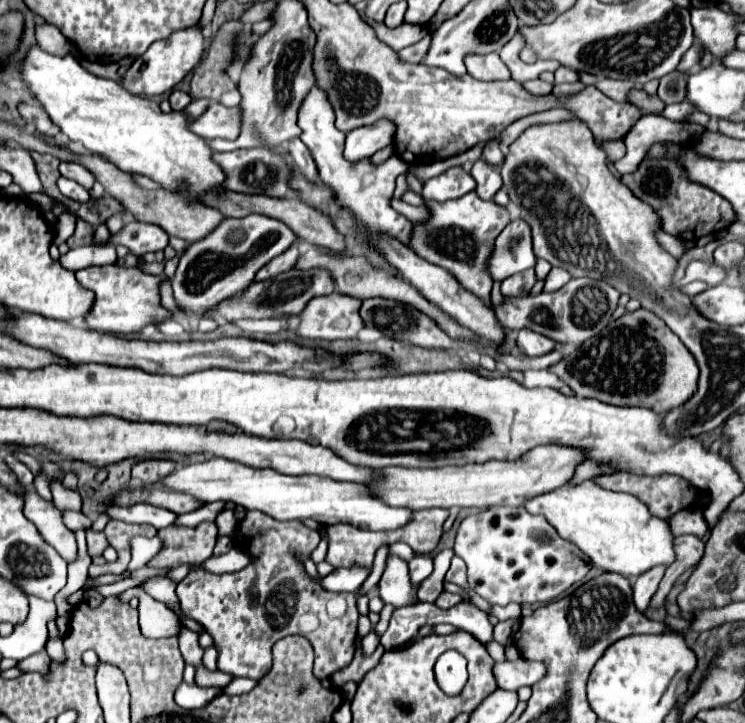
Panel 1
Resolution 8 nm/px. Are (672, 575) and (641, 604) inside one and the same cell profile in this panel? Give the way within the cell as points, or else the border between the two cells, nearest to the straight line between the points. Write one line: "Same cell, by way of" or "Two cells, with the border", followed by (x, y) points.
Two cells, with the border (649, 607), (650, 602), (654, 597), (654, 594), (656, 594), (656, 592), (658, 591), (660, 582), (662, 581), (664, 574), (666, 573), (667, 567)

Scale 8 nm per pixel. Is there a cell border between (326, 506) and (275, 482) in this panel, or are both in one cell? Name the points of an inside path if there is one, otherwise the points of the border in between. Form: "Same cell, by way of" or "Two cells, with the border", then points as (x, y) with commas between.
Same cell, by way of (298, 506)

